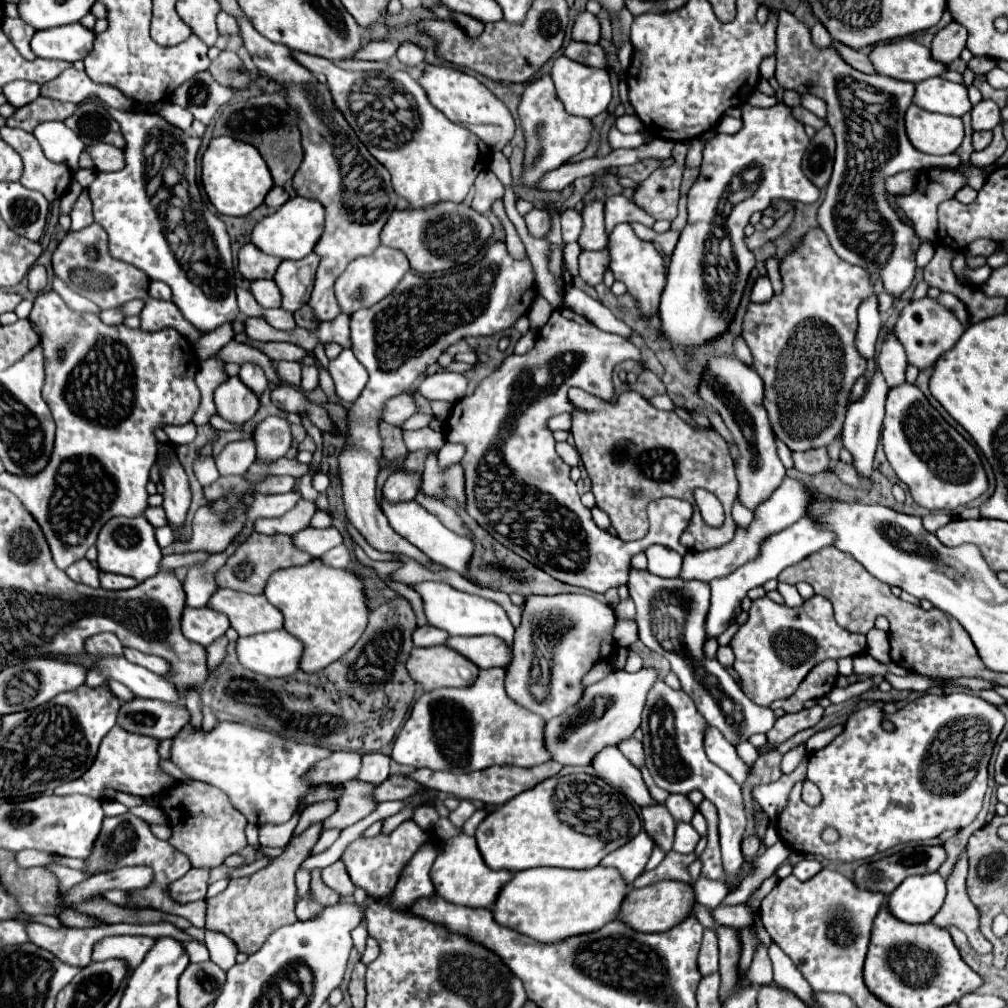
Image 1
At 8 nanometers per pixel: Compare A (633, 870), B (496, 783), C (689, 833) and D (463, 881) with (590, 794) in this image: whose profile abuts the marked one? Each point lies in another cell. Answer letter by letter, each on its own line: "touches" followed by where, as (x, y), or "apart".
A: touches (621, 845)
B: touches (530, 788)
C: apart
D: touches (486, 862)

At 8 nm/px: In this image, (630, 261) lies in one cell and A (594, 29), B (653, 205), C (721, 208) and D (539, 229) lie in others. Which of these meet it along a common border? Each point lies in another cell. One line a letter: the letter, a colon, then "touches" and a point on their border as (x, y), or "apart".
A: apart
B: apart
C: touches (664, 286)
D: apart

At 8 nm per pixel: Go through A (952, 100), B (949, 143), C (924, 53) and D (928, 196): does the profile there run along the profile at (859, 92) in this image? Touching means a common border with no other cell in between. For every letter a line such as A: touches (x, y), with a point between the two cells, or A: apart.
A: touches (914, 93)
B: touches (912, 143)
C: touches (895, 79)
D: touches (937, 166)

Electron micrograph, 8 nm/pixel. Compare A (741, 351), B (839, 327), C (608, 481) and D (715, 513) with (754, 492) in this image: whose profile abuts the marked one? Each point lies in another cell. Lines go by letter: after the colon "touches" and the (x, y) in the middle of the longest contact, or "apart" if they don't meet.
A: touches (742, 361)
B: touches (763, 396)
C: touches (736, 479)
D: apart

